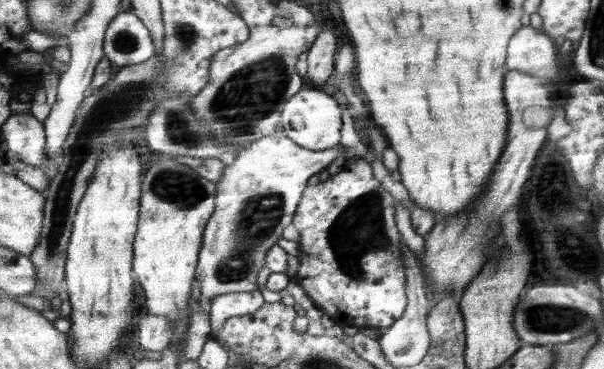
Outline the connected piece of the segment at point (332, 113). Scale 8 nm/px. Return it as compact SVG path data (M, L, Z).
M304 87L285 102L278 130L292 138L294 142L297 142L297 145L305 146L310 150L339 146L343 125L342 110L339 105L333 95L323 93L322 89Z

